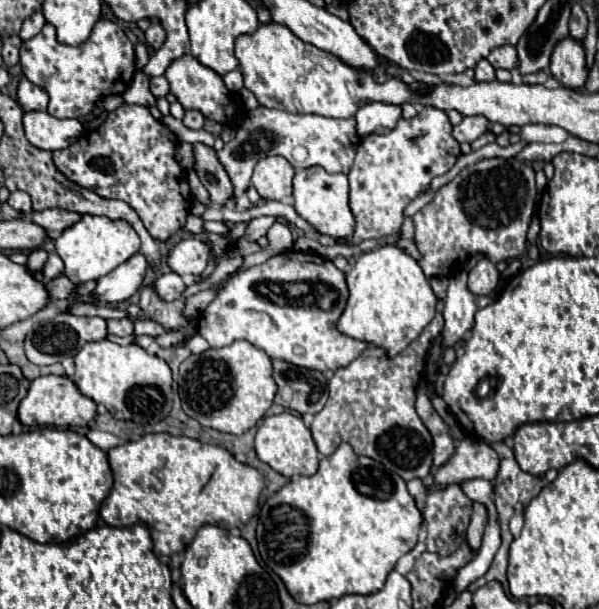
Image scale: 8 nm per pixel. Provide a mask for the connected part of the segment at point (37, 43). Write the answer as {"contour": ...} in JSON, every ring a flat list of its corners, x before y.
{"contour":[[100,19,94,25,90,37,84,43,74,45,74,47,58,43,56,31,50,23,46,23,36,37,32,37,30,41,24,41,22,47,20,47,22,73,26,75,28,81,32,81,34,85,42,87,48,93,48,97,50,97,48,113,58,117,58,119,88,119,92,115,92,111,96,109,98,99,108,97,108,95,122,95,126,91,126,87,130,87,130,81,136,73,134,61,136,61,134,45,124,35,124,31,110,19]]}

